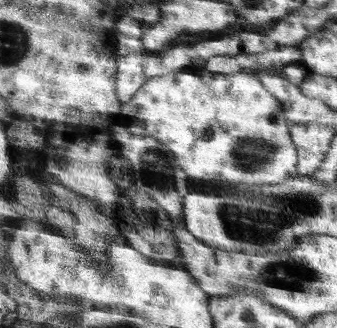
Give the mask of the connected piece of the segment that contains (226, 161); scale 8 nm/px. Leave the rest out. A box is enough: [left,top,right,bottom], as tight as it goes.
[122,69,299,186]

